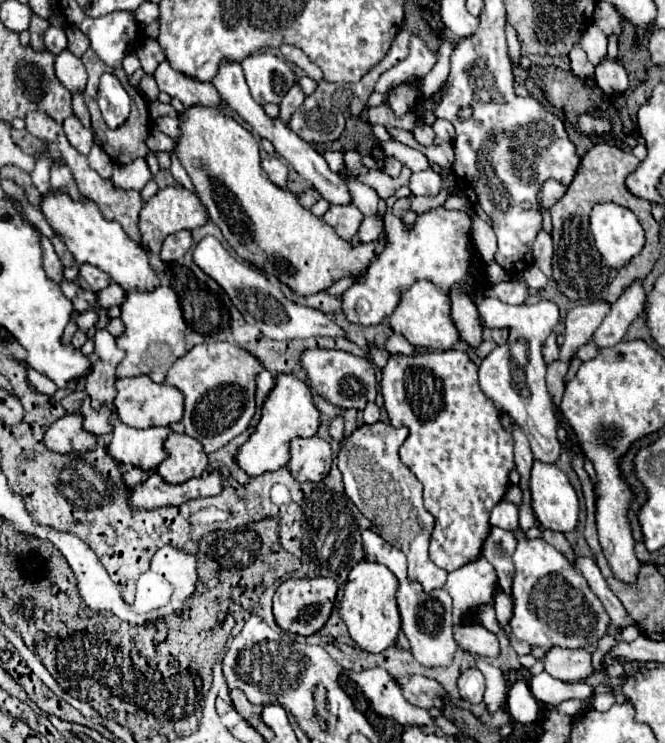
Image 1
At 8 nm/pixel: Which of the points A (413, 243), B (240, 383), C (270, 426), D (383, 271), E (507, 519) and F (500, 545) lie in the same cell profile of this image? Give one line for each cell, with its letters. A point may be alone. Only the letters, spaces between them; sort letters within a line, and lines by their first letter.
A D
B
C
E
F

